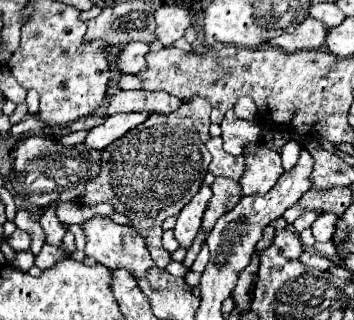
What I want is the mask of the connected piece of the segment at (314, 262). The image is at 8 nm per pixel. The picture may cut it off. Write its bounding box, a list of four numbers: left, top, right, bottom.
[300,250,336,270]

